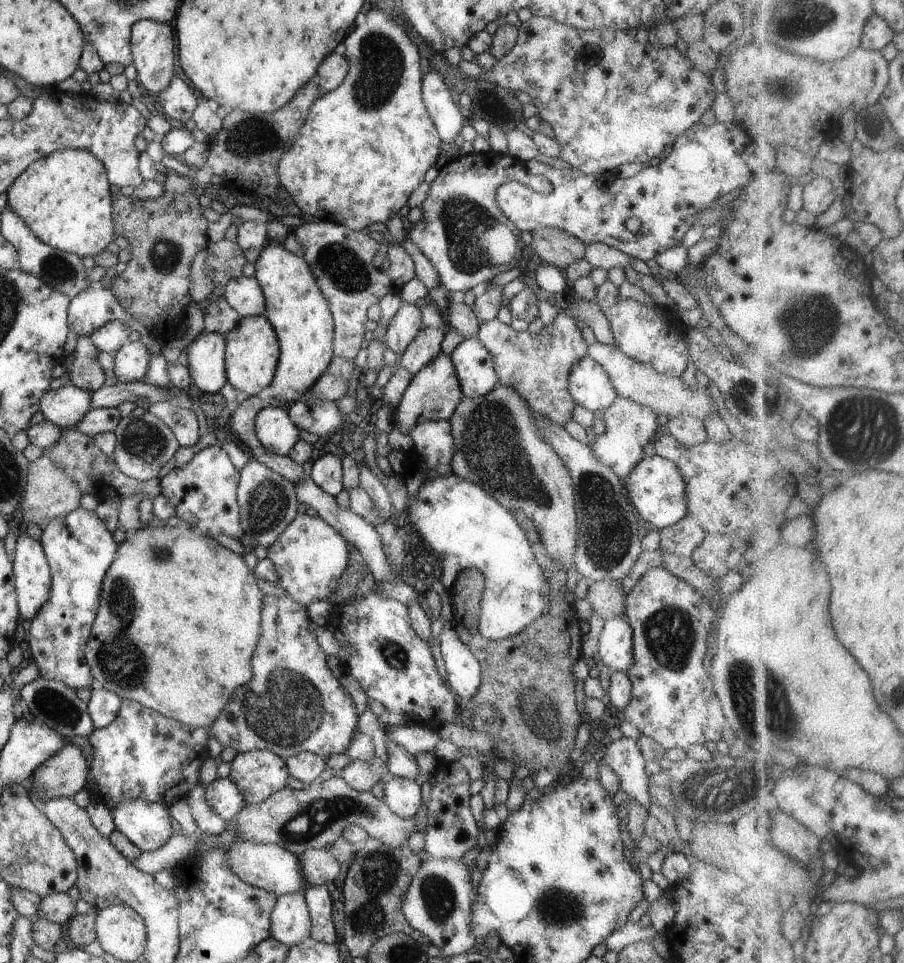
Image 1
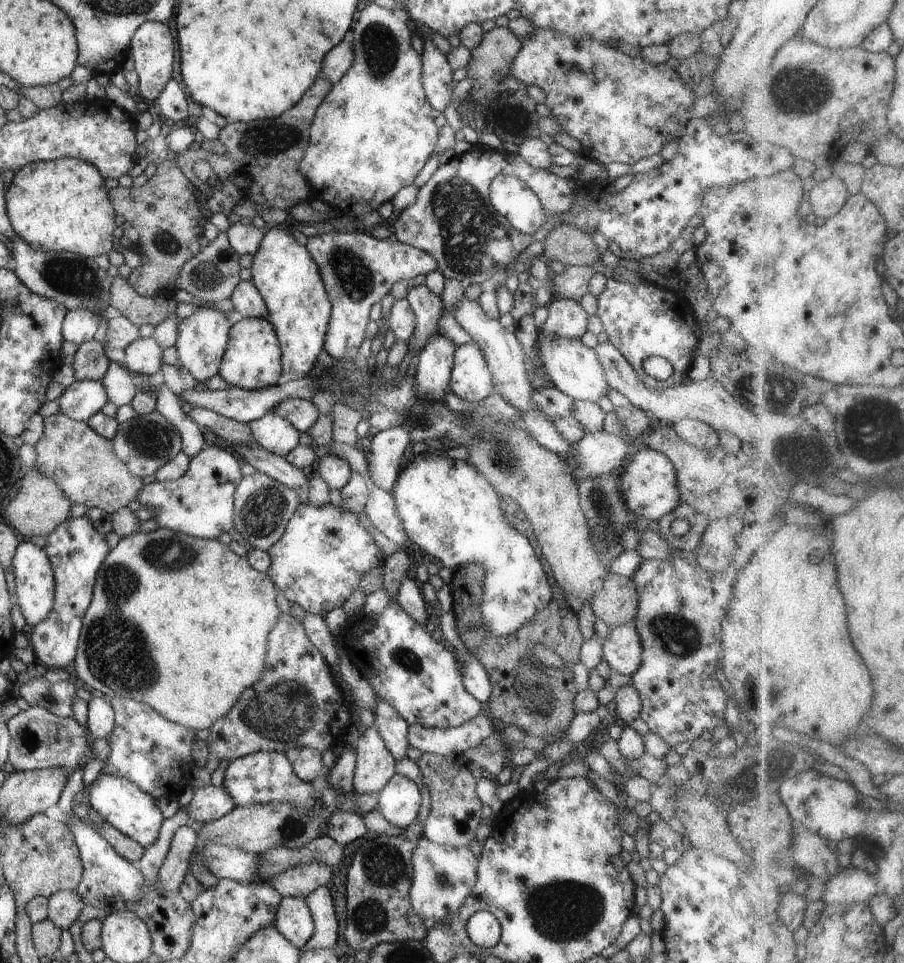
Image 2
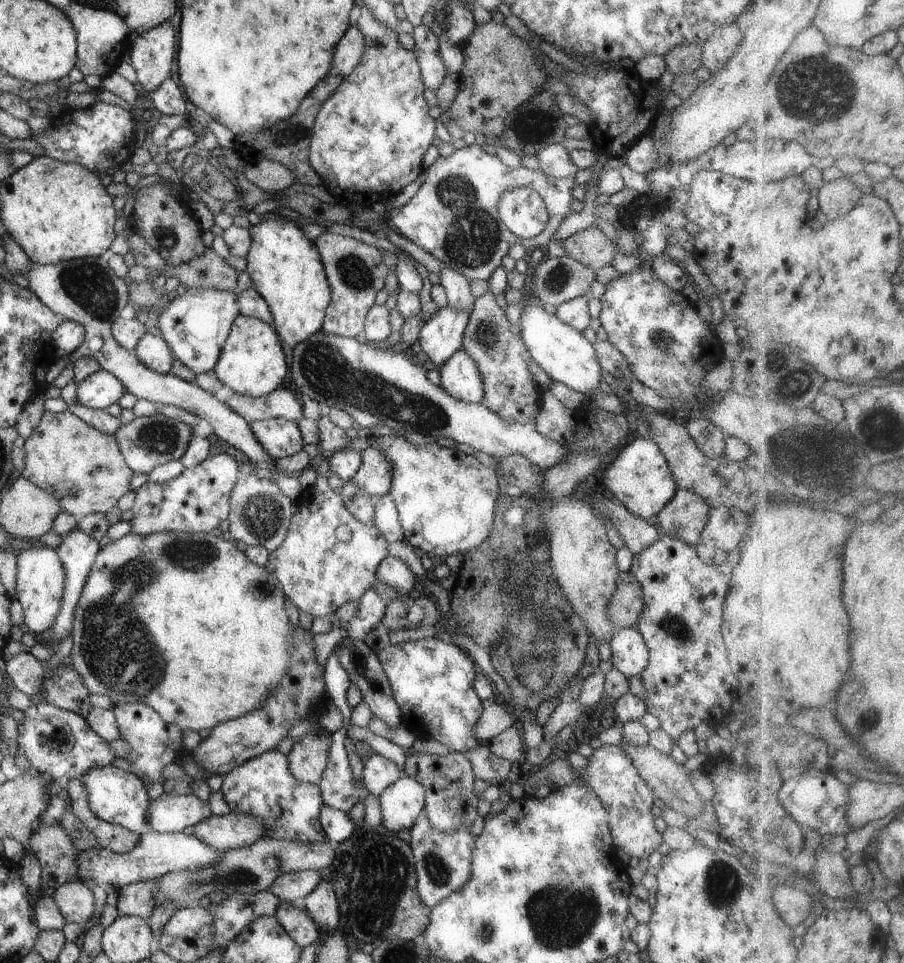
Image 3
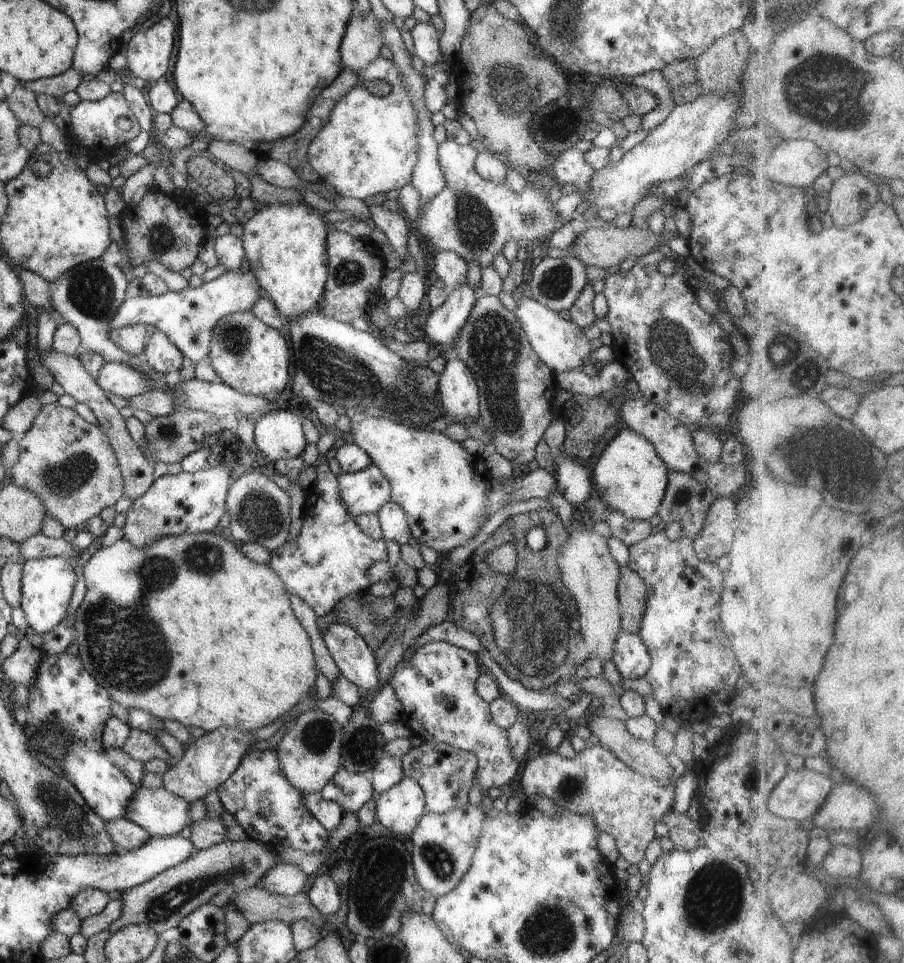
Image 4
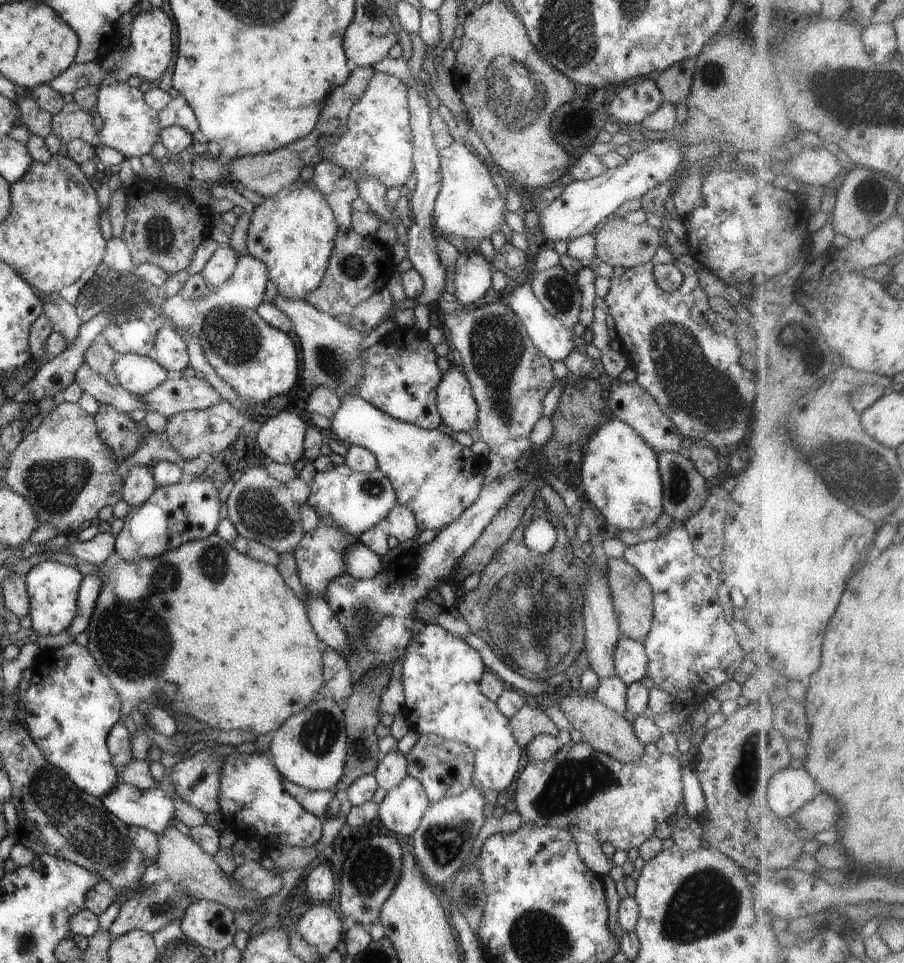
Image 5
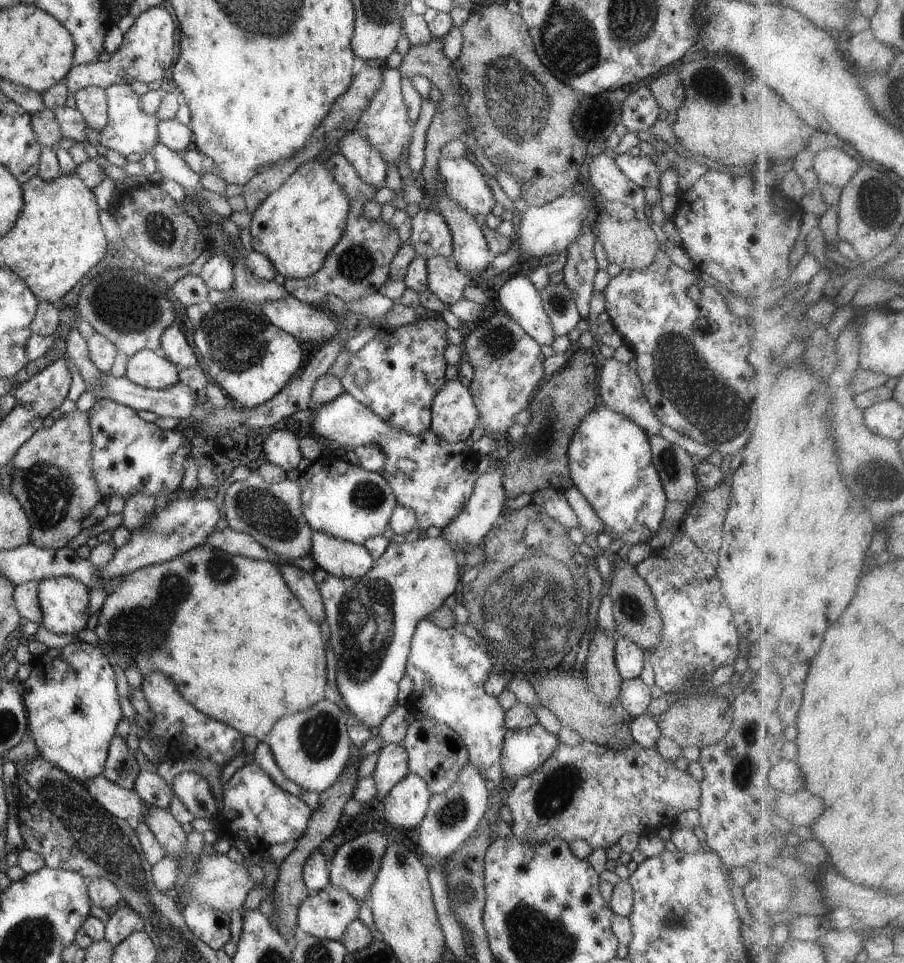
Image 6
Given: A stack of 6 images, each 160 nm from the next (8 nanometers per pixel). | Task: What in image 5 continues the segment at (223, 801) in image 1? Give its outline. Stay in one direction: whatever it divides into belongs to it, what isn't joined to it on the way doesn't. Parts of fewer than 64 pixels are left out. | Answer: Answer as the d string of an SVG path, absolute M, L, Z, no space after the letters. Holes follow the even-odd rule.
M121 781L101 801L108 812L129 827L144 827L156 834L165 831L175 818L174 804L160 786L140 790Z

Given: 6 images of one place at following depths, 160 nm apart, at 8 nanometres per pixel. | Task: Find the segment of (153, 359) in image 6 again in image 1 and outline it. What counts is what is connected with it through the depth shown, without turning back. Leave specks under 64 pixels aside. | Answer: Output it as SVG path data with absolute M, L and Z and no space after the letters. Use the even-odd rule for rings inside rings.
M73 385L64 386L56 390L49 389L38 402L38 412L60 429L73 428L92 409L90 402L90 392Z

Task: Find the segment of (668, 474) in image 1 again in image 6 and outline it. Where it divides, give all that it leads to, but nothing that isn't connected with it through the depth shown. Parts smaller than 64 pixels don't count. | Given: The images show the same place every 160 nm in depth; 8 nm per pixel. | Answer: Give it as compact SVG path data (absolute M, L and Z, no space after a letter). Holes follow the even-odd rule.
M609 406L594 407L575 428L567 448L569 475L606 529L627 544L642 544L657 533L668 502L649 445L649 436L630 417Z

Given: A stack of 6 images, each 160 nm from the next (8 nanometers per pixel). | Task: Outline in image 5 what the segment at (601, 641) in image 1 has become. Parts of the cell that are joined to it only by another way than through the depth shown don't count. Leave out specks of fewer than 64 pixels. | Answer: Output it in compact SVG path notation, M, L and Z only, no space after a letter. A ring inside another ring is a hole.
M621 636L615 646L615 674L627 685L641 681L647 674L647 652L641 642Z

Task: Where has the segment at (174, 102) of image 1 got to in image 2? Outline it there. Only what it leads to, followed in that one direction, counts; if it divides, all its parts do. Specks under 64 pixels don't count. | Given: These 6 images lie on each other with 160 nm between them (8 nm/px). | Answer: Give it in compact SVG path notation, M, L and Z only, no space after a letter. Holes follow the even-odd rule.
M171 79L160 97L153 103L161 120L171 125L184 120L188 114L188 96L181 82Z

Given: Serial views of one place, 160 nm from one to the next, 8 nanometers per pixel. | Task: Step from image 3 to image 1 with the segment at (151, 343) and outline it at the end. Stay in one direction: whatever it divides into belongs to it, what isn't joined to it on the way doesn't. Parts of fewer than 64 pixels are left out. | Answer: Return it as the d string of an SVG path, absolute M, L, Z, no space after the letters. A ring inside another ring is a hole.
M140 341L124 344L114 356L114 378L118 383L143 381L150 366L150 352Z

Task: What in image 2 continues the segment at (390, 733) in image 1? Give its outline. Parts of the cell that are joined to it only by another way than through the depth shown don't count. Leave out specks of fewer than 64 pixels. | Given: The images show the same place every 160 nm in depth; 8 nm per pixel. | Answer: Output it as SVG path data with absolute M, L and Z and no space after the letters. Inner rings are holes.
M481 713L464 725L450 729L409 726L407 742L412 748L426 754L462 755L497 733L497 726L497 722Z

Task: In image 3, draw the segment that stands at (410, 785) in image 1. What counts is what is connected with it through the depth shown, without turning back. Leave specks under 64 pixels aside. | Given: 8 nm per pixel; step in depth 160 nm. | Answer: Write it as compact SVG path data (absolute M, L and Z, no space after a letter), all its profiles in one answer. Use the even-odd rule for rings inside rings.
M408 775L393 782L379 796L382 826L390 832L411 829L417 816L425 810L425 788Z

